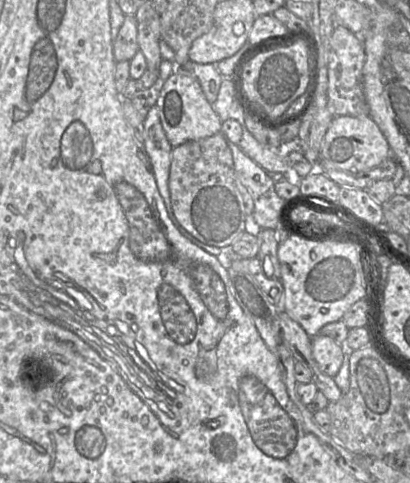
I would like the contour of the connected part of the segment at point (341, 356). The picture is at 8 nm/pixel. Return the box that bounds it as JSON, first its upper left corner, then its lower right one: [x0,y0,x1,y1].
[311,334,348,377]

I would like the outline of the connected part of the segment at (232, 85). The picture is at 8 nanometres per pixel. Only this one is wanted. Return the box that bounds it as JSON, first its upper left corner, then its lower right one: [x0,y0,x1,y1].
[212,79,247,125]

